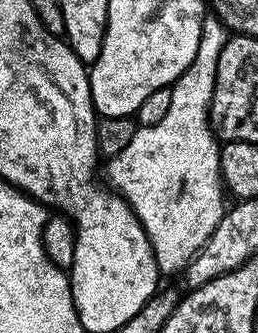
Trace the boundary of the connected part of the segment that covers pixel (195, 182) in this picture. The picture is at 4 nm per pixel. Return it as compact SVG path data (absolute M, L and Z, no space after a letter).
M203 17L200 44L194 50L192 64L188 64L186 71L170 87L172 105L168 108L164 120L160 120L160 124L139 126L131 142L105 163L106 174L111 182L109 185L130 205L144 232L149 236L158 273L162 276L181 275L185 271L187 262L197 254L208 236L212 236L224 213L224 187L220 181L222 169L218 159L220 142L215 131L210 128L210 101L216 84L216 64L220 60L220 52L224 52L227 37L228 31L219 18Z

